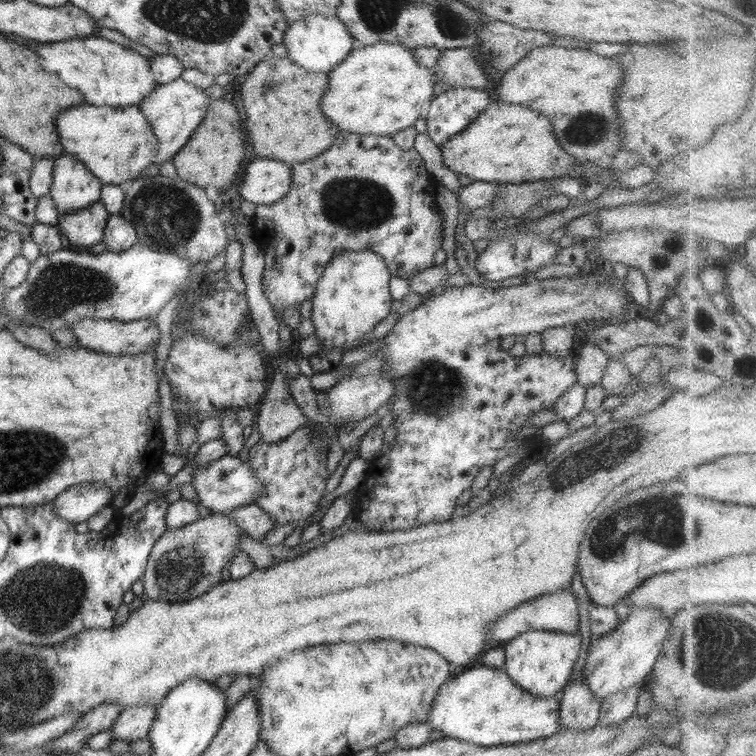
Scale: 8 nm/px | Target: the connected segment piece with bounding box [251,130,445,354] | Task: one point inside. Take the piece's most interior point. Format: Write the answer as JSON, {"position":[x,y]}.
{"position":[364,192]}

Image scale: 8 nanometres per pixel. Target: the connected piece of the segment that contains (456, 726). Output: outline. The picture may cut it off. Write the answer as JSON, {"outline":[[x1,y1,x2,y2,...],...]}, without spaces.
{"outline":[[479,664,471,665,463,673,450,675,446,684,440,686,440,690,434,698,432,710,428,714,427,724,432,728,432,731,440,731,446,738,456,738,478,746,510,746,526,741,530,742,562,730,560,727,560,701,557,702,557,695,560,694,556,694,554,697,536,699,534,695,530,695,514,685,514,681,503,669]]}

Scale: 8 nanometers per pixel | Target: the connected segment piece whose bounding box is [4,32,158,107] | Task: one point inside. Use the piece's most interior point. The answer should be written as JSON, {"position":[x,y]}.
{"position":[108,74]}

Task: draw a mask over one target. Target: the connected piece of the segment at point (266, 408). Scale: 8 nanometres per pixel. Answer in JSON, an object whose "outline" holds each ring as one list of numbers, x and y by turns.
{"outline":[[281,370,274,376,274,380,268,386,265,395,261,398,259,408,256,410,256,420,254,425,259,429,261,441,265,443,277,443,296,432,300,427,308,426,312,423,296,404,294,398,289,393,289,388,282,376]]}

